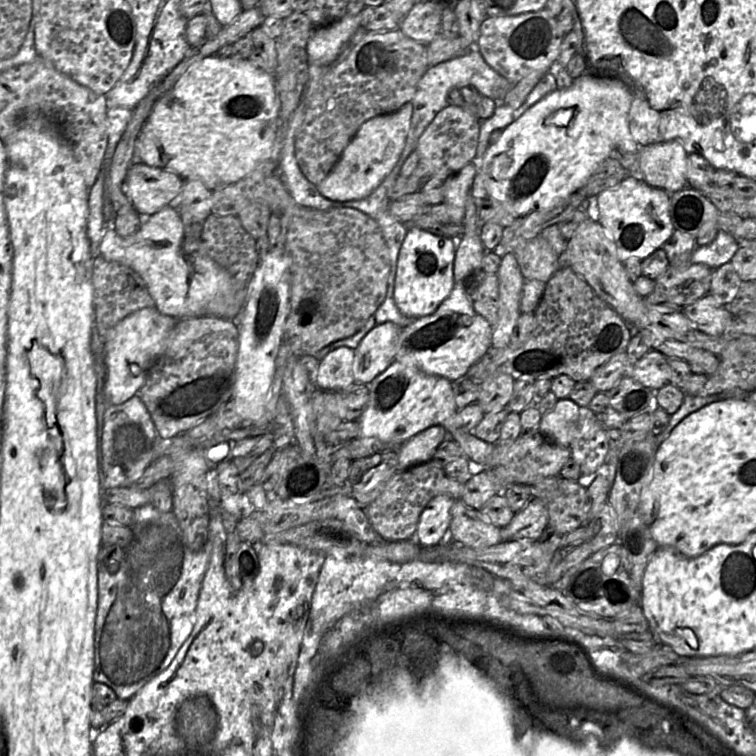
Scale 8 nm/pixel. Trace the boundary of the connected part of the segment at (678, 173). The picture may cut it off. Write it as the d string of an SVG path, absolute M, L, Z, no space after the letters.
M676 140L652 142L639 148L639 174L650 186L673 193L687 185L687 151Z

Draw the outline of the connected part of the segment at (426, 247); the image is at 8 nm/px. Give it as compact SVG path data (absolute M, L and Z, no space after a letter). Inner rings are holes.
M407 226L401 245L394 284L394 301L405 316L420 318L434 313L451 293L458 239L438 236L415 226Z

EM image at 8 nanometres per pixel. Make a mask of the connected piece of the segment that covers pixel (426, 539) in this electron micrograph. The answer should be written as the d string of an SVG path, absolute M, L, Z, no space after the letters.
M447 495L431 499L420 516L414 540L428 548L444 542L449 536L453 505L454 499Z

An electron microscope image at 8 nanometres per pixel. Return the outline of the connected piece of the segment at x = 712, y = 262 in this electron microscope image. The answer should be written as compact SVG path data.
M718 230L714 240L707 245L697 245L690 256L690 263L704 264L714 269L727 262L738 249L738 241L729 233Z

